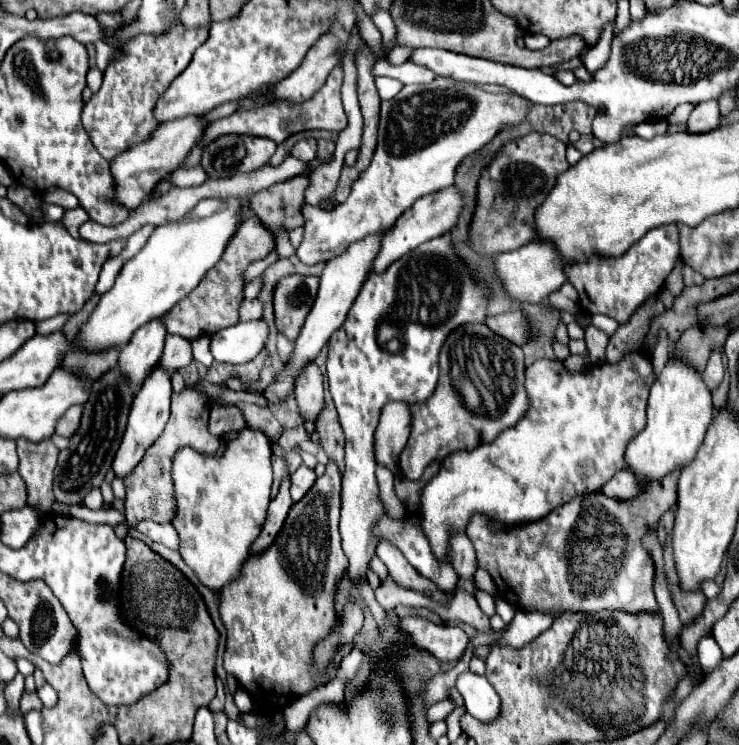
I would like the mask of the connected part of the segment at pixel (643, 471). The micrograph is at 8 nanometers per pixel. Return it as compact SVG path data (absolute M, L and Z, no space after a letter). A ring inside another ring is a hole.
M669 354L665 368L651 388L647 404L647 426L627 444L627 466L641 480L659 480L661 476L665 476L665 472L683 468L685 464L689 464L689 460L693 460L697 448L701 446L711 418L711 390L703 382L701 374L685 358Z

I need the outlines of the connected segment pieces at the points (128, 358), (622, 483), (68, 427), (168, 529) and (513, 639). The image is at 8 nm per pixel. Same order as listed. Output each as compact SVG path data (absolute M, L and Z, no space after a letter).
M161 318L149 320L137 328L133 338L123 346L119 354L119 368L129 378L131 388L139 390L145 376L153 372L163 354L163 342L167 336L167 328Z
M628 468L617 472L601 488L608 497L618 496L623 499L634 498L641 493L641 490L643 490L643 485L638 484L634 474Z
M83 406L69 408L69 412L65 412L65 416L57 424L57 434L65 436L65 438L71 438L77 432L77 428L79 428L81 414L83 414Z
M143 520L143 522L137 522L137 526L131 526L131 528L137 528L137 532L149 536L149 538L155 540L155 542L165 544L165 546L171 548L171 550L177 550L177 548L179 548L179 536L177 536L177 532L175 532L175 528L173 528L171 524L159 526L159 524L155 524L155 522Z
M517 610L513 622L509 624L509 630L505 632L505 636L497 644L511 644L515 648L521 648L529 640L536 638L537 634L545 632L547 628L551 628L555 618L557 618L555 614Z

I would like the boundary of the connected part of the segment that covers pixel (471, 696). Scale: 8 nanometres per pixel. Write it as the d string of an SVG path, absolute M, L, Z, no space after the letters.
M473 672L461 674L457 680L457 690L463 696L467 712L473 718L483 724L491 724L497 720L501 700L485 676L477 676Z

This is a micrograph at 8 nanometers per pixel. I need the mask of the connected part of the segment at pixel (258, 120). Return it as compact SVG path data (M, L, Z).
M337 66L327 82L323 84L321 90L315 92L315 96L311 96L309 100L301 102L301 104L291 104L287 100L269 100L265 104L259 104L259 106L251 106L247 110L239 110L235 112L233 116L229 118L221 118L213 124L209 124L209 128L205 130L203 134L203 140L199 142L199 146L195 146L189 154L189 158L185 160L183 168L191 168L191 166L197 166L201 162L201 152L203 152L203 146L211 140L215 140L215 136L221 136L225 132L235 132L235 134L253 134L253 136L269 136L271 140L277 140L283 142L287 140L291 134L297 134L297 132L303 132L303 130L329 130L329 132L341 132L347 128L347 116L343 112L343 104L341 104L341 82L343 82L343 68Z

